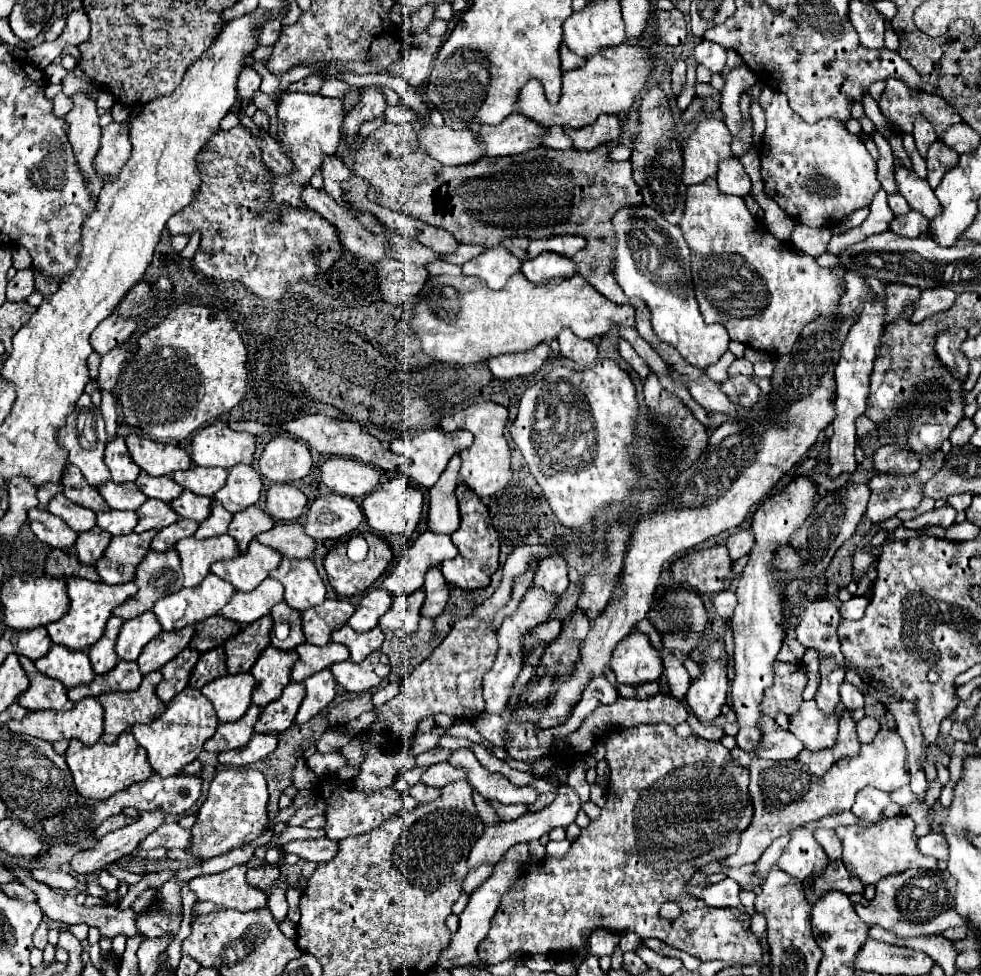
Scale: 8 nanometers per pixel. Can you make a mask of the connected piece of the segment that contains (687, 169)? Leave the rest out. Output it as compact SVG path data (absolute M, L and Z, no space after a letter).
M705 118L697 124L683 148L683 182L687 186L705 182L717 174L717 164L733 158L731 140L725 122Z

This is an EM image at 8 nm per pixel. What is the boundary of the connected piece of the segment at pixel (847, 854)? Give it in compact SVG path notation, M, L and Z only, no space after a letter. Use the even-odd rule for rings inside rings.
M899 814L895 818L883 818L881 822L873 826L837 826L835 834L843 842L843 862L847 870L863 884L877 884L881 878L887 878L891 874L899 874L907 868L919 868L919 870L935 870L937 860L931 856L923 856L917 850L917 842L913 838L913 820L905 814Z

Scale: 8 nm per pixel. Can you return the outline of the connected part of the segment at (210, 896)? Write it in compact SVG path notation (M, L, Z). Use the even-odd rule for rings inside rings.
M245 864L233 866L221 874L213 876L199 876L189 880L191 890L197 894L199 900L211 900L219 906L231 910L257 910L267 906L267 894L246 880L247 868Z

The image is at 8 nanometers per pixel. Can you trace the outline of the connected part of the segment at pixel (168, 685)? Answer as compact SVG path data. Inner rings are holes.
M185 648L181 654L177 654L171 662L167 662L167 666L161 668L161 674L163 674L163 680L157 684L155 688L155 694L159 696L161 702L169 702L173 696L177 696L189 682L189 674L195 666L199 658L199 652L197 650L191 650L191 648Z

